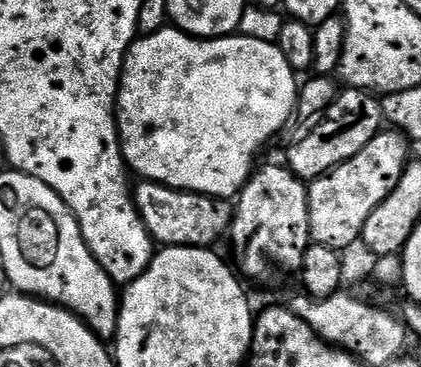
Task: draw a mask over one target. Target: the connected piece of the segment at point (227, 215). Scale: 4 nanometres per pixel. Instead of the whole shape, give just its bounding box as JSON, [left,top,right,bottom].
[133,180,233,248]

